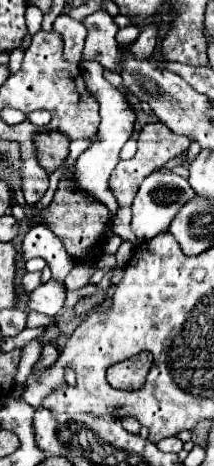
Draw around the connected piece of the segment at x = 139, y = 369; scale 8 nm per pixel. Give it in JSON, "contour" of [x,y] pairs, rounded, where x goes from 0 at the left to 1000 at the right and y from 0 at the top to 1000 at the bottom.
{"contour":[[[621,766],[621,770],[593,770],[593,779],[547,779],[509,788],[500,818],[537,835],[650,835],[696,800],[696,788],[706,788],[696,766]]]}

